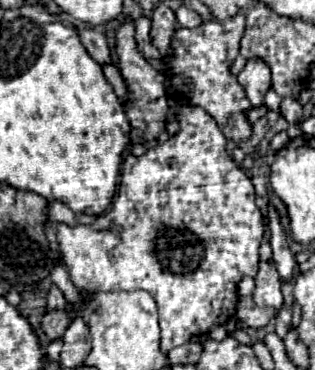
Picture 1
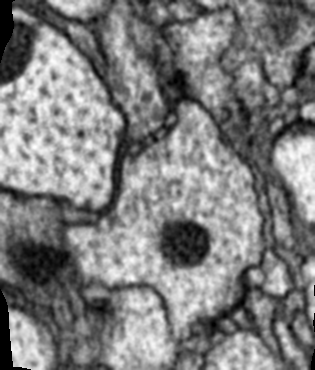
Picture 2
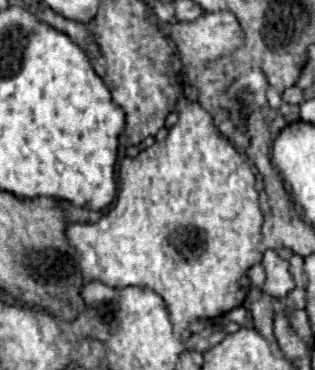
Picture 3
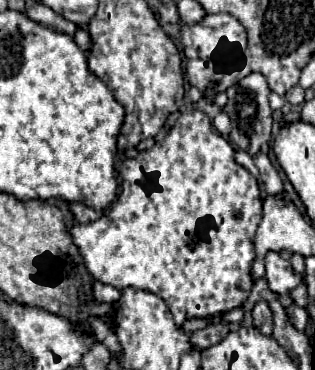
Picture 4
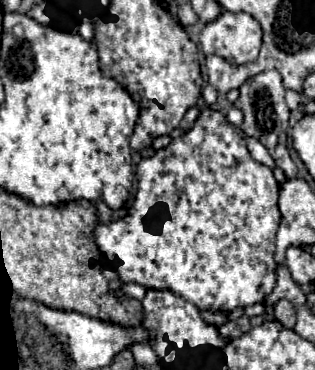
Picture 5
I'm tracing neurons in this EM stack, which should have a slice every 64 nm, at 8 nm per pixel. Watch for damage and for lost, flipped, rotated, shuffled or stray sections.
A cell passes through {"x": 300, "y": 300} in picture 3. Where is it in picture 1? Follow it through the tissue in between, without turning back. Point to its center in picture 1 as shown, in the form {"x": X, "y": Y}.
{"x": 284, "y": 318}

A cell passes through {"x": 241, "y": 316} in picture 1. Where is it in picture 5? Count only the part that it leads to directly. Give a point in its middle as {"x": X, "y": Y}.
{"x": 285, "y": 313}

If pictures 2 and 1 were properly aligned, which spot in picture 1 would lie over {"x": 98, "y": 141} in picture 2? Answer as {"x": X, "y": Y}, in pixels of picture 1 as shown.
{"x": 101, "y": 143}

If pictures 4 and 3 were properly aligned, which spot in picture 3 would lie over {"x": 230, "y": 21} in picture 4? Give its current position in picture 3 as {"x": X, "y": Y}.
{"x": 230, "y": 21}

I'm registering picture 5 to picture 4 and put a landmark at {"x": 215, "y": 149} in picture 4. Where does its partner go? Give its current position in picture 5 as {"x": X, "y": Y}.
{"x": 232, "y": 144}

